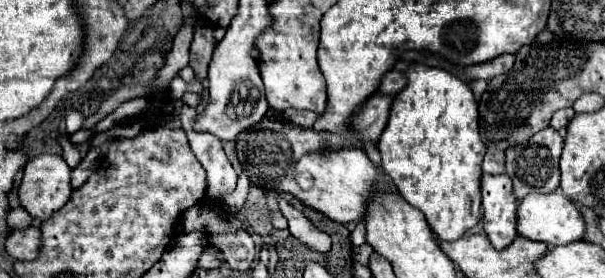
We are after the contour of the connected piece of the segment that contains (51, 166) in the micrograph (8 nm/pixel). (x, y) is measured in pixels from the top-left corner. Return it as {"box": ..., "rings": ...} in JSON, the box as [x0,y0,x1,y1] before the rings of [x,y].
{"box":[18,153,72,221],"rings":[[[50,153],[36,155],[34,159],[30,159],[26,163],[24,177],[18,187],[18,199],[20,199],[20,205],[30,213],[30,217],[46,221],[48,217],[52,217],[56,211],[60,211],[68,203],[68,199],[72,195],[70,171],[72,169],[60,155],[50,155]]]}

